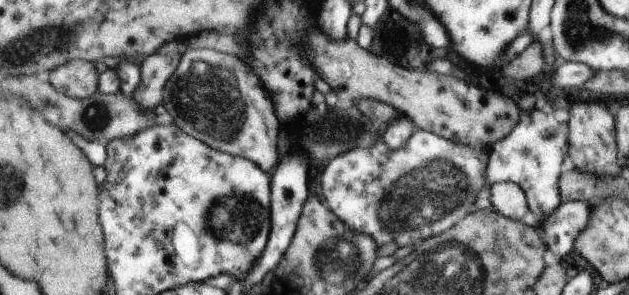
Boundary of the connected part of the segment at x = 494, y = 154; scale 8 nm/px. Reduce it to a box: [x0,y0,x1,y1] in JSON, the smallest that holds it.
[487,111,566,222]

